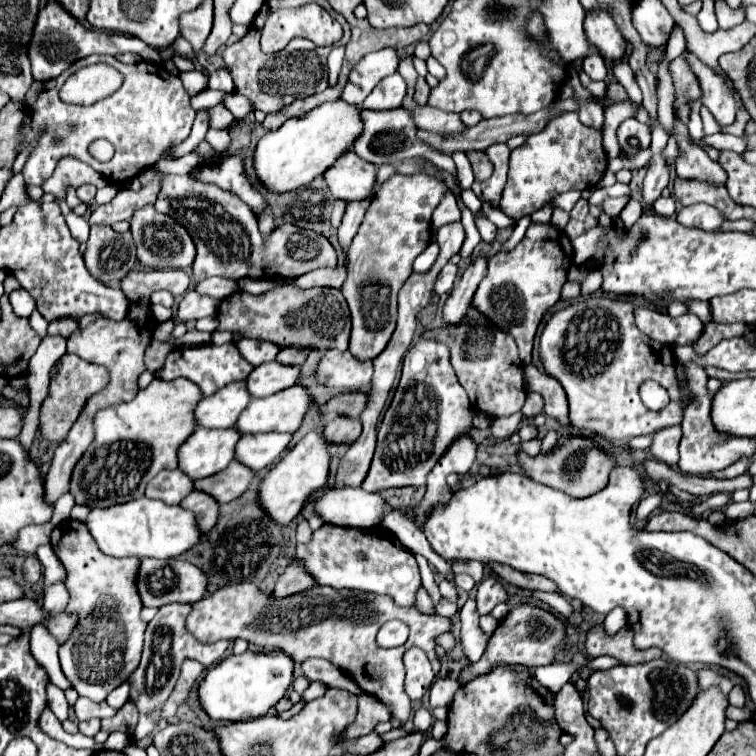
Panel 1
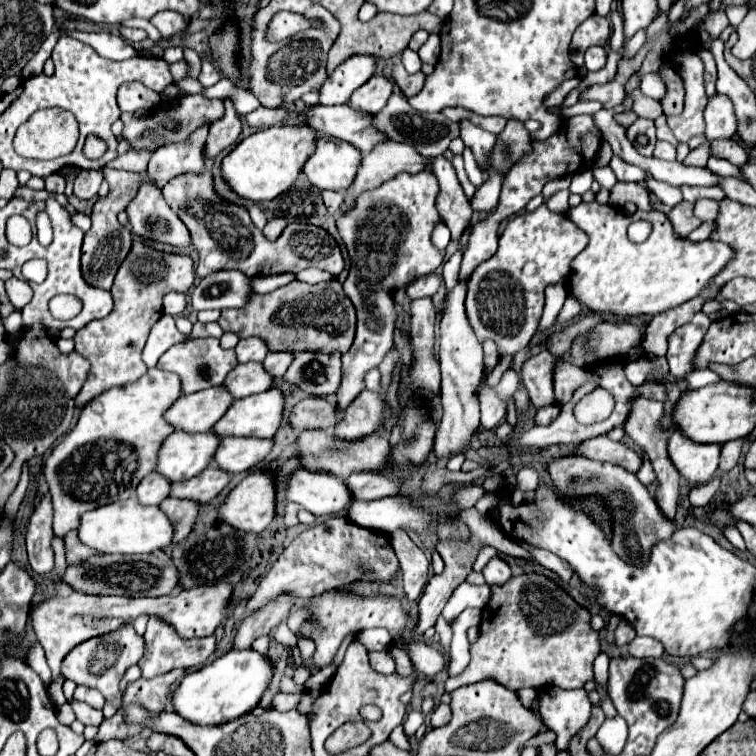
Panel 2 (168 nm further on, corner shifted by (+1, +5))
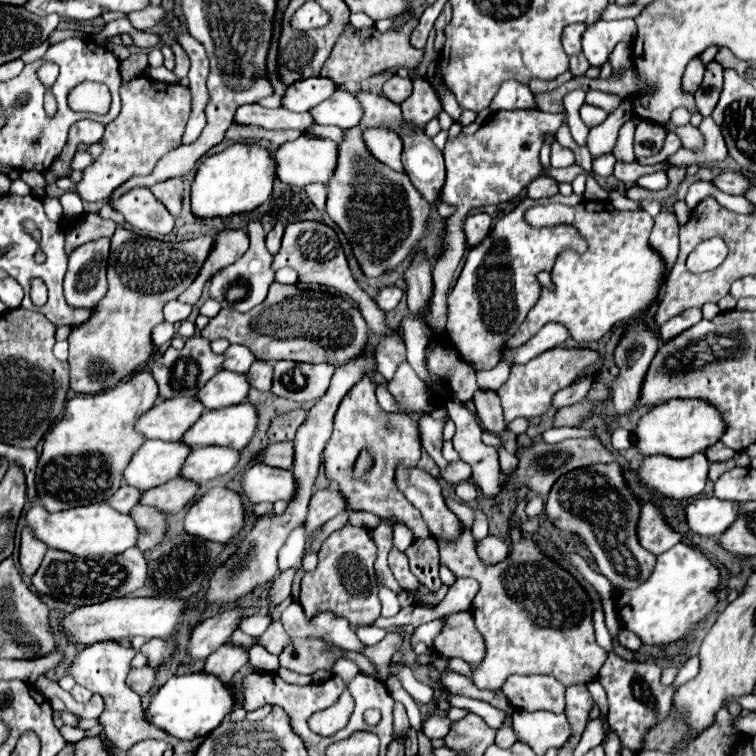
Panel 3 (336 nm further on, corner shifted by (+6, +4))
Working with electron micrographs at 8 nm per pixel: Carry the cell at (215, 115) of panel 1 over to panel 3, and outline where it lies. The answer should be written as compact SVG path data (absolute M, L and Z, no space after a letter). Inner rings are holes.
M146 76L134 80L122 80L120 88L122 110L106 124L100 140L102 154L82 172L82 180L76 192L86 202L108 200L112 192L132 176L146 176L154 170L154 164L170 150L182 146L182 134L192 112L192 96L186 86L164 84Z

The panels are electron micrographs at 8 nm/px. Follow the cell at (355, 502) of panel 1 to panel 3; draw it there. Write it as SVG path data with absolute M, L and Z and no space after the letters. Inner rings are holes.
M266 464L248 466L240 484L242 484L242 494L252 504L290 500L296 490L296 480L290 470L272 468Z

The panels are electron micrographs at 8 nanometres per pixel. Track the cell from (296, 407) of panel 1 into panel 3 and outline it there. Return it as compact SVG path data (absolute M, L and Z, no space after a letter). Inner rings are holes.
M250 402L220 410L206 410L198 418L198 422L194 422L190 430L186 430L186 436L182 436L180 442L190 448L226 446L240 450L250 444L256 420L256 410Z

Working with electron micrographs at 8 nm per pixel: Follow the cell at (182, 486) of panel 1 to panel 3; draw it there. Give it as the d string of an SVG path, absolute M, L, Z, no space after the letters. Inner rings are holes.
M120 486L118 492L114 492L106 502L116 508L118 512L122 514L128 514L132 506L138 504L138 498L140 498L140 492L136 488L130 488L130 486Z

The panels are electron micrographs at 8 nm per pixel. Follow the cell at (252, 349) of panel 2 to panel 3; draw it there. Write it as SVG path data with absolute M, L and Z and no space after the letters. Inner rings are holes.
M234 344L234 346L228 346L228 350L224 352L224 370L246 374L254 360L256 360L254 354L246 346Z

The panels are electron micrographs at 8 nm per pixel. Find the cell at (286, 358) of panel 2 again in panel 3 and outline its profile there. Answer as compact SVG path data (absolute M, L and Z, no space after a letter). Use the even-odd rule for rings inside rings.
M256 360L250 366L250 370L246 372L246 378L250 380L252 388L256 388L260 392L268 392L270 386L272 386L272 364Z

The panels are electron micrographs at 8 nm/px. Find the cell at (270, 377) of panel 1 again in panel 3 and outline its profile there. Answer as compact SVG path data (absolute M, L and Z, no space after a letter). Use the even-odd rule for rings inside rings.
M222 370L200 388L196 398L204 404L206 410L218 410L232 404L240 404L242 400L246 400L248 390L250 384L244 374Z

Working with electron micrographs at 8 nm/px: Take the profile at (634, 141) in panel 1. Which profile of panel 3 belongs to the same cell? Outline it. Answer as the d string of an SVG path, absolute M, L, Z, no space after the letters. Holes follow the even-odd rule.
M642 120L636 126L636 136L634 136L634 152L636 152L636 156L658 154L662 150L664 138L666 138L666 128L662 124Z

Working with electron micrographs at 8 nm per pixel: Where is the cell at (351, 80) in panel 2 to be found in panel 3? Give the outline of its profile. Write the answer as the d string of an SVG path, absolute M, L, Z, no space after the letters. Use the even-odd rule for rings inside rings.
M306 78L290 84L282 96L282 108L290 112L308 112L334 94L334 82L326 78Z

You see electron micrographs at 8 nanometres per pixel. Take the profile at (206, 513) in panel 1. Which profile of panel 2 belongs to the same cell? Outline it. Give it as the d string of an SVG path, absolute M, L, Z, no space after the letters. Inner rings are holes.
M167 497L159 507L163 507L163 511L169 515L171 523L175 527L173 543L179 543L179 541L187 539L187 535L193 531L197 515L199 515L199 503L189 501L189 499Z

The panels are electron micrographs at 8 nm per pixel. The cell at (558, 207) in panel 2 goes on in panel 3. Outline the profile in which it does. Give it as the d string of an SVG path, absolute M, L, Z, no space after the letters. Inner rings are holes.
M542 176L542 178L536 178L528 184L528 196L534 198L534 200L540 200L540 198L550 198L554 194L558 194L558 182L554 178L548 178L548 176Z

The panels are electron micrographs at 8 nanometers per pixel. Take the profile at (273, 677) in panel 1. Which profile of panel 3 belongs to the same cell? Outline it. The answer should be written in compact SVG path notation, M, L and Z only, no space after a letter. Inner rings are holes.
M202 672L172 676L158 692L152 694L150 706L146 708L146 720L156 728L166 730L166 734L176 740L194 740L196 736L210 734L224 716L232 710L232 696L226 684L216 676L206 676Z

